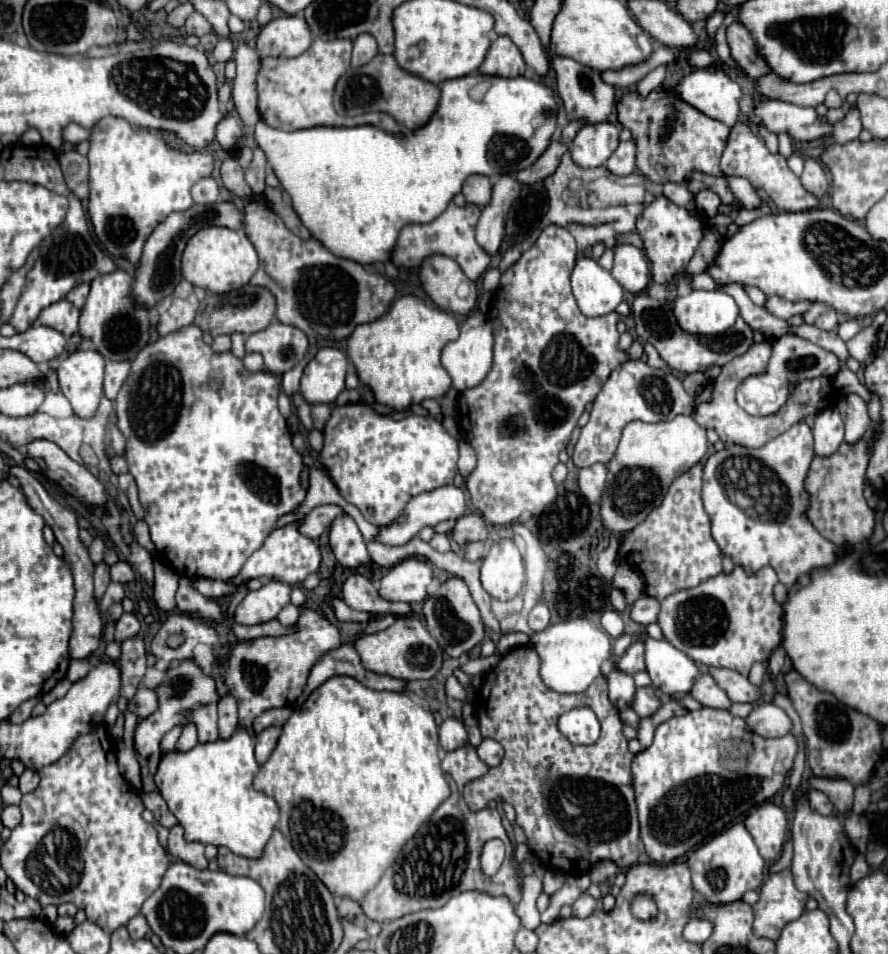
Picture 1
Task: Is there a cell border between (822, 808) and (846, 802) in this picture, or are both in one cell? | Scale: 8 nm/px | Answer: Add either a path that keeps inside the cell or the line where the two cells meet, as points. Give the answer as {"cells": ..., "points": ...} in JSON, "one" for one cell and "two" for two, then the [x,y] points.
{"cells":"two","points":[[811,789],[820,790],[821,792],[824,792],[829,797],[829,800],[834,804],[835,812]]}

